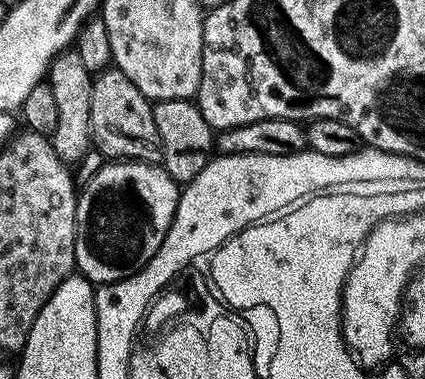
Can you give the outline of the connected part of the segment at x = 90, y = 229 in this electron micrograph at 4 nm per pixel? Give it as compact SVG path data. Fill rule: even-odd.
M104 161L89 177L88 183L92 186L92 191L81 186L76 196L75 270L96 285L117 283L119 279L127 279L135 271L141 271L150 257L154 257L176 219L182 187L168 176L163 166L148 161Z

